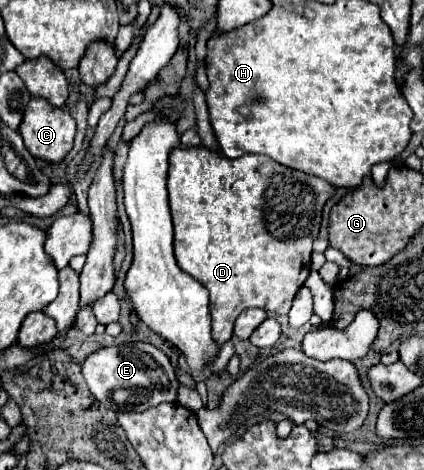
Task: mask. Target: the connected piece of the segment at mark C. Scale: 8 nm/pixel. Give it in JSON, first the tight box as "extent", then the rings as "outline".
{"extent":[19,98,75,162],"outline":[[[31,98],[19,128],[19,134],[23,136],[23,142],[27,146],[27,150],[41,160],[47,162],[61,162],[69,150],[73,148],[73,138],[75,138],[75,120],[71,118],[71,114],[63,108],[55,108],[49,102],[45,102],[43,98]]]}

